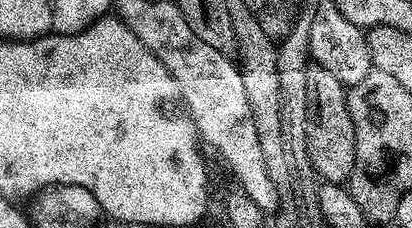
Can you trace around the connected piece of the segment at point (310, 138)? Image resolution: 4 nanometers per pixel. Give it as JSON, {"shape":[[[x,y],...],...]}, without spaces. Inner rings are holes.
{"shape":[[[311,62],[306,69],[306,144],[308,145],[308,157],[312,161],[317,178],[327,183],[345,184],[349,180],[354,162],[356,161],[356,129],[352,125],[352,113],[348,113],[348,101],[346,100],[347,86],[341,83],[336,77],[336,73],[328,73],[328,69],[324,69],[320,64]]]}

